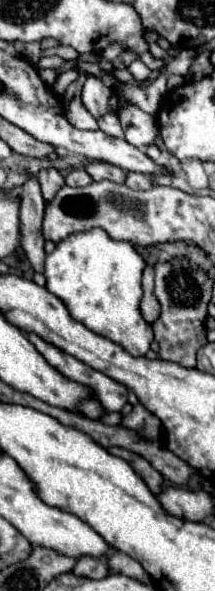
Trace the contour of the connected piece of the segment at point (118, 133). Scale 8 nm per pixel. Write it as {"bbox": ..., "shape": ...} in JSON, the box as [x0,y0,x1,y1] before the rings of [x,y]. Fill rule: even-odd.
{"bbox":[97,113,123,139],"shape":[[[107,113],[107,115],[99,117],[97,123],[99,123],[99,129],[105,131],[107,135],[111,135],[111,137],[119,137],[119,139],[123,137],[121,123],[117,123],[117,113]]]}

